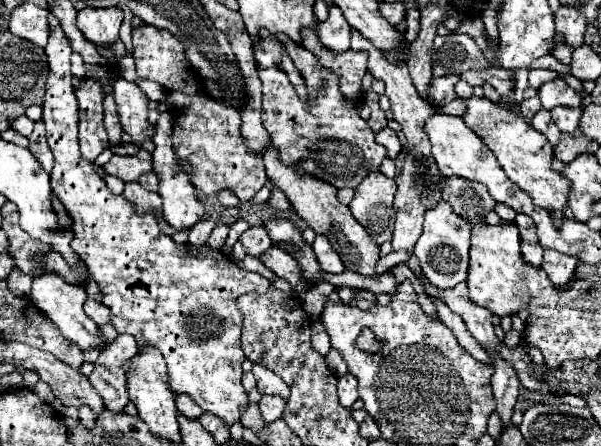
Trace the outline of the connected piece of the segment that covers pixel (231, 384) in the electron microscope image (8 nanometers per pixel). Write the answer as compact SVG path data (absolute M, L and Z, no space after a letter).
M49 18L51 36L45 46L45 54L49 60L49 78L47 92L43 102L43 122L47 128L47 142L55 156L55 168L51 172L51 188L69 212L73 224L73 240L71 248L75 254L87 264L91 278L99 284L103 292L103 304L111 308L111 322L115 330L127 332L135 336L139 348L159 348L165 364L167 364L167 384L175 394L189 394L203 412L215 414L223 418L225 426L231 428L241 420L241 406L247 406L247 392L241 386L241 364L245 354L241 350L241 312L235 304L239 294L251 292L267 292L271 282L257 272L249 272L239 268L229 256L221 250L213 250L211 246L193 246L193 244L175 244L171 236L163 234L155 222L153 214L139 216L135 214L133 204L129 204L123 196L113 196L105 180L95 172L95 164L87 162L79 152L79 104L73 88L71 74L71 46L67 36L63 34L59 20Z

